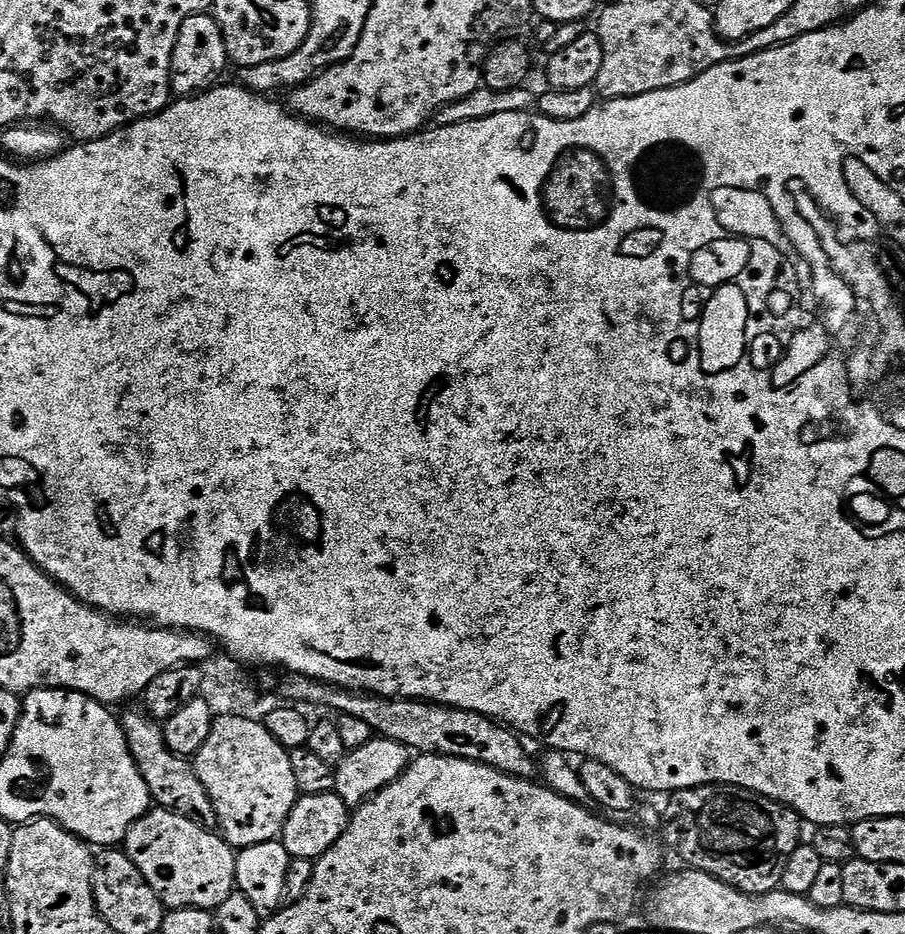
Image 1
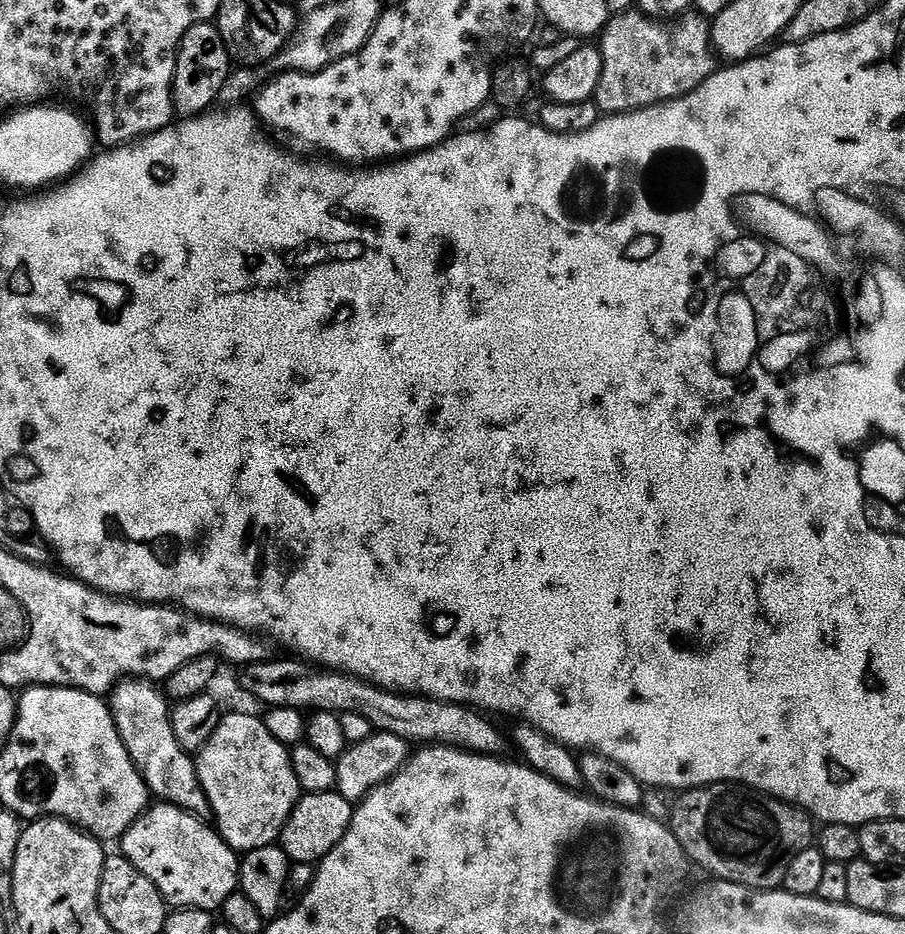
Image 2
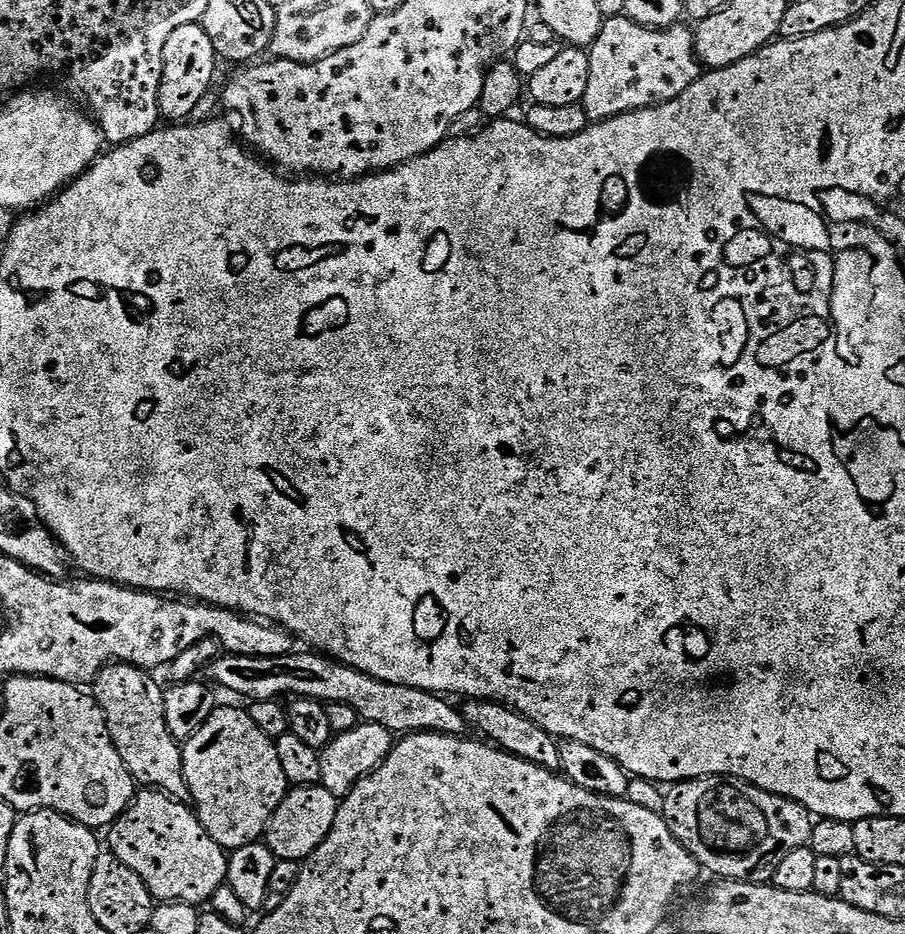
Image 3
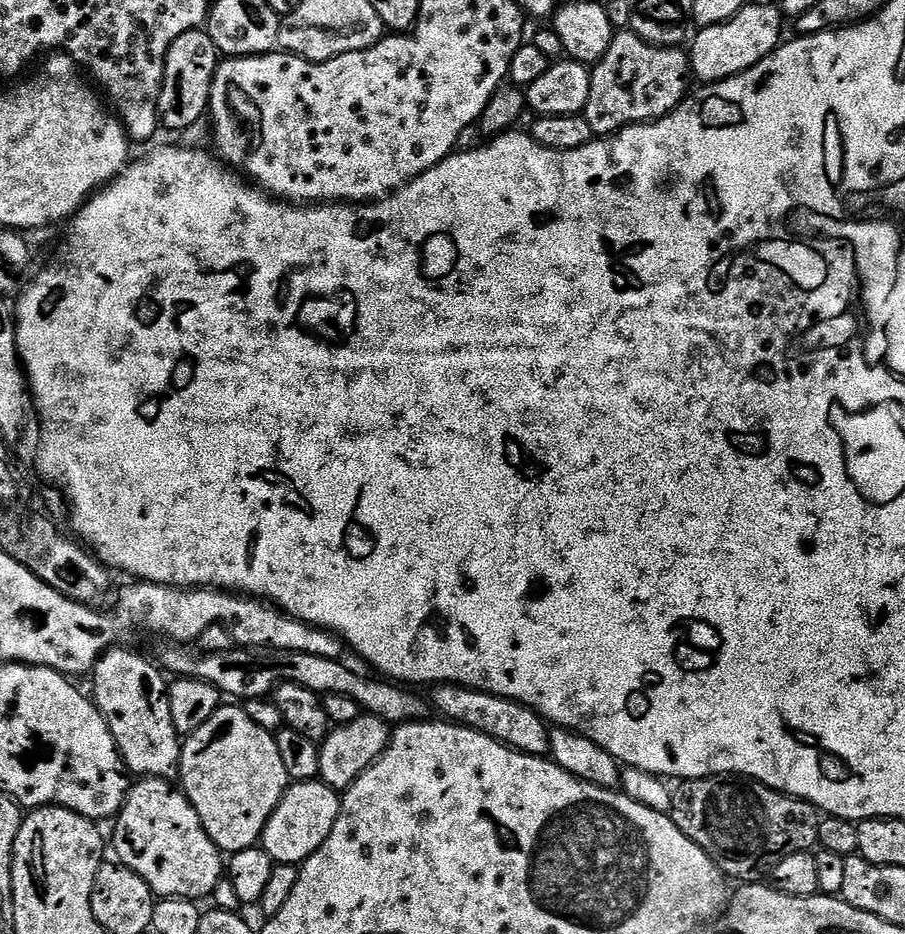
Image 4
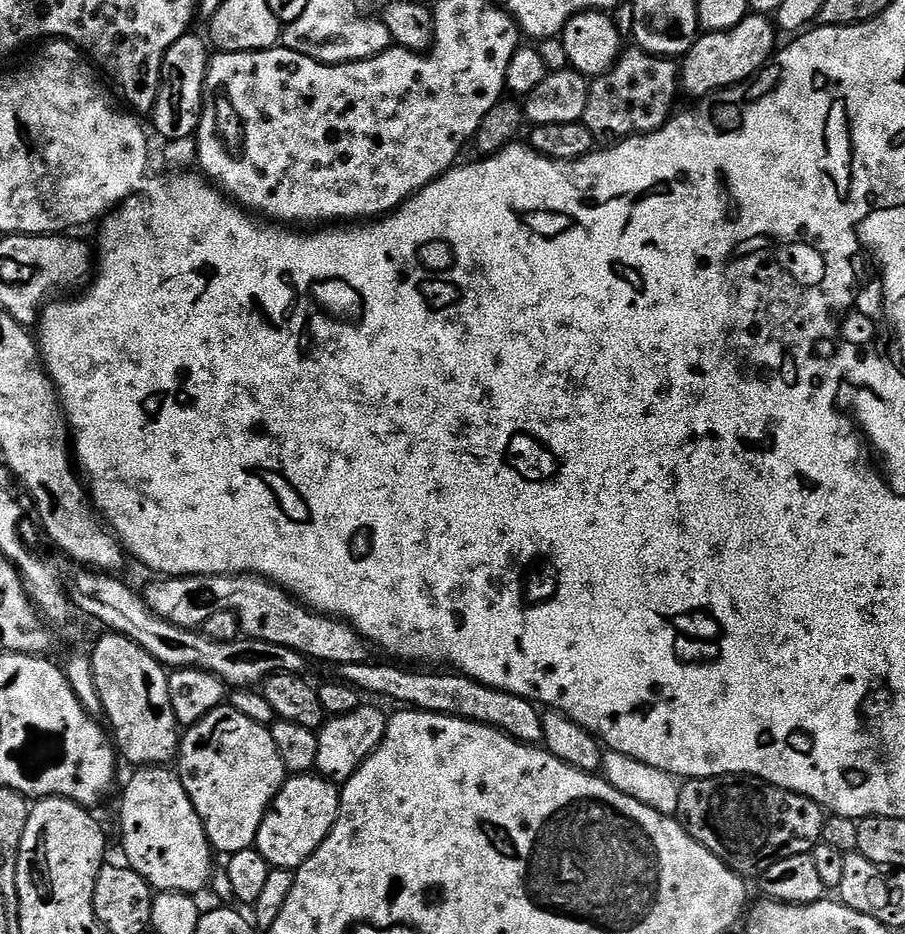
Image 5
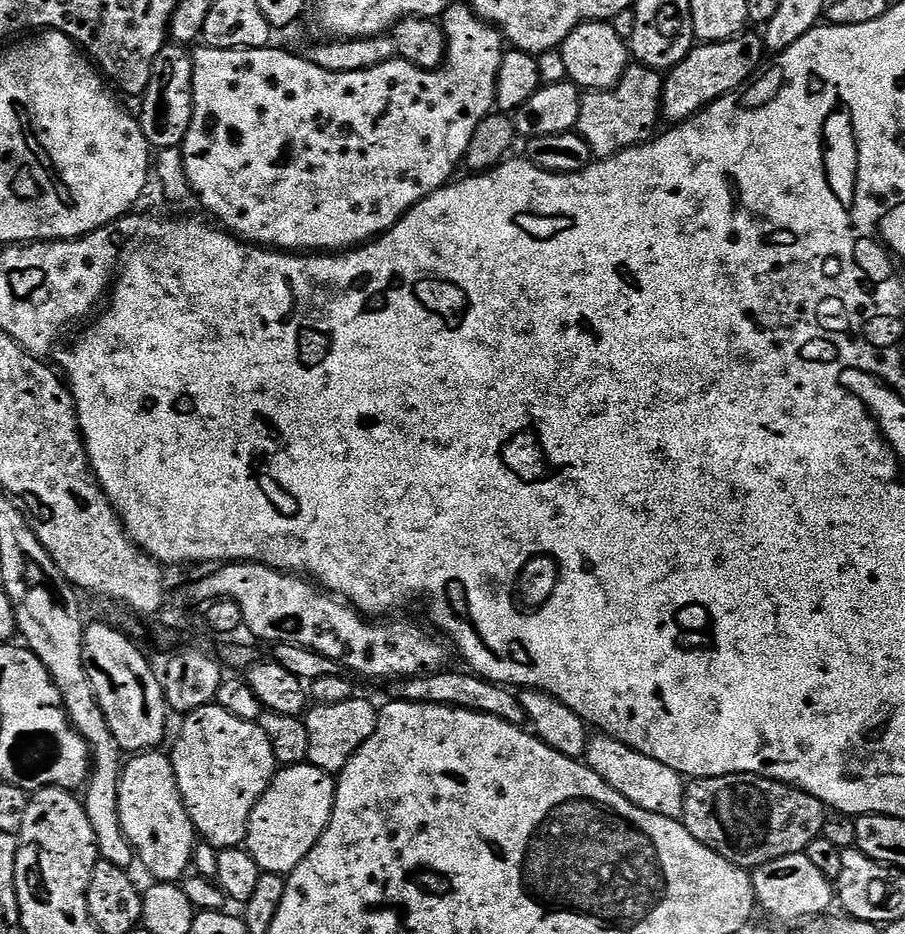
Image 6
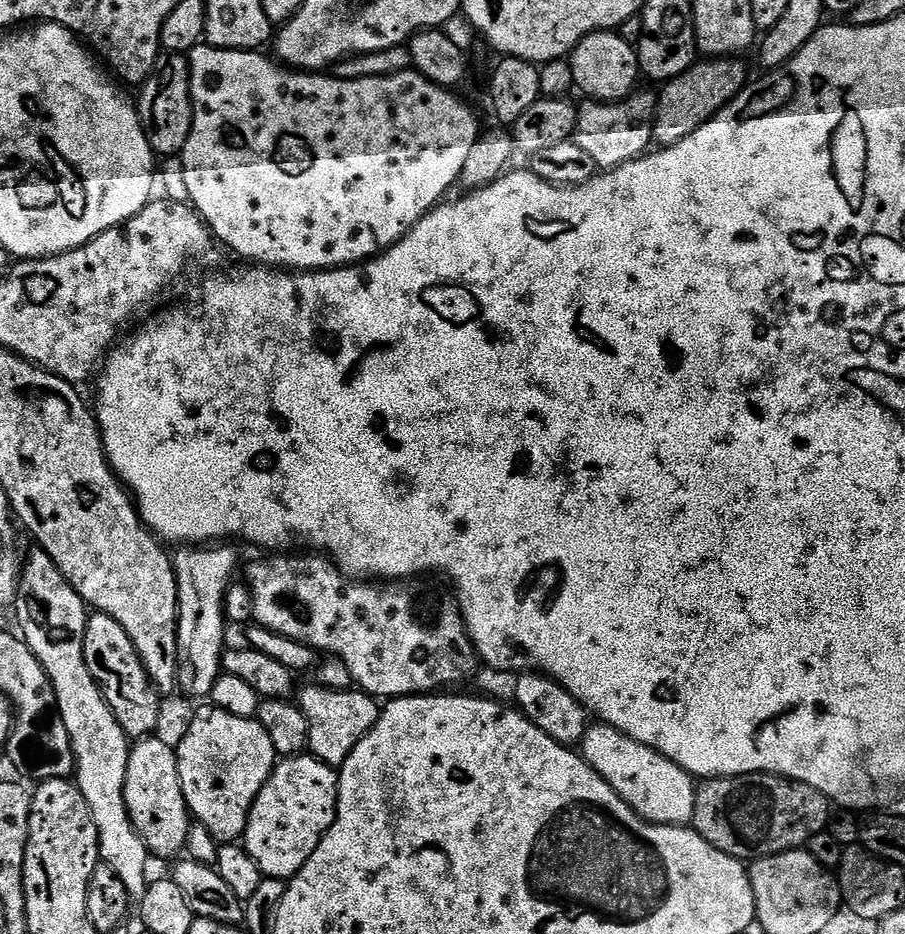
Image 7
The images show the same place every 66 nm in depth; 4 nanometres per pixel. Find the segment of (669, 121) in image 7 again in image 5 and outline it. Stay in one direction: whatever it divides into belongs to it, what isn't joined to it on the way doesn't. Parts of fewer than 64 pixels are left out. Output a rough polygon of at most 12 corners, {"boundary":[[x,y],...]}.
{"boundary":[[749,14],[704,32],[682,57],[683,95],[703,98],[752,79],[778,29]]}

